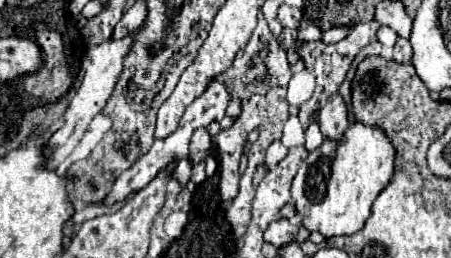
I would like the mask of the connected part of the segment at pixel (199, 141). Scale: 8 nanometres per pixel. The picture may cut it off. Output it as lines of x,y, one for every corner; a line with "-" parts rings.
206,128
196,130
196,132
192,134
192,140
190,140
190,156
188,156
190,162
192,162
192,164
202,162
202,160
208,156
210,146
212,146
212,138
210,138
208,130
206,130

